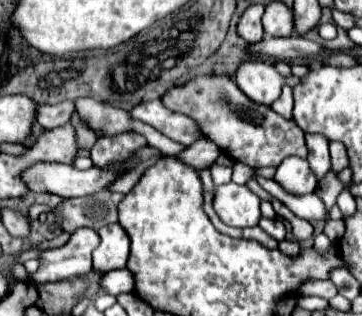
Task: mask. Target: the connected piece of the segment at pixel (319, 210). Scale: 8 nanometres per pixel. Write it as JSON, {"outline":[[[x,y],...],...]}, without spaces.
{"outline":[[[255,175],[257,183],[267,191],[271,193],[275,199],[279,199],[283,205],[287,205],[297,217],[301,219],[321,219],[321,221],[327,221],[327,209],[325,209],[325,203],[313,193],[313,195],[301,195],[301,197],[293,197],[293,195],[287,195],[283,189],[279,189],[279,185],[273,181],[273,179],[265,179],[261,175]]]}

